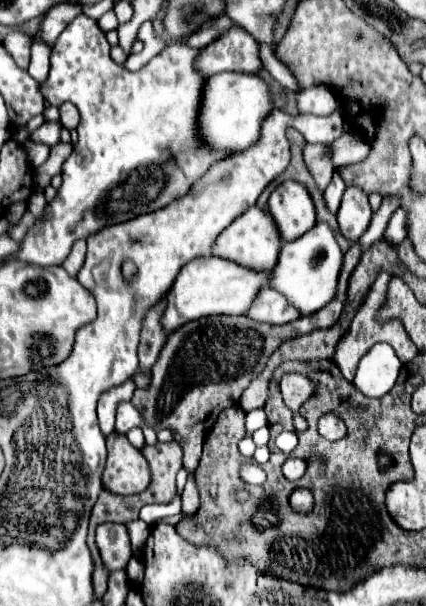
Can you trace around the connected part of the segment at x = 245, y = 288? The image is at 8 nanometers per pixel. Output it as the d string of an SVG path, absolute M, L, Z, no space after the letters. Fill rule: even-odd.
M200 256L188 262L176 276L174 286L168 290L166 312L162 316L162 326L170 334L180 324L186 324L194 318L212 316L212 314L234 314L242 316L250 310L258 292L270 284L270 270L258 272L236 262L230 262L220 256Z

